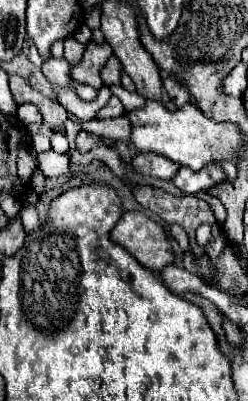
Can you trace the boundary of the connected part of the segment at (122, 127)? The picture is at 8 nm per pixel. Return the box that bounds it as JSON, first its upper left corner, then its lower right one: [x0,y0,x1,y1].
[81,115,131,145]

